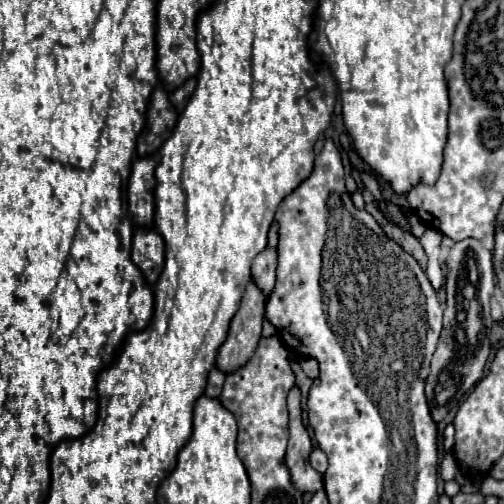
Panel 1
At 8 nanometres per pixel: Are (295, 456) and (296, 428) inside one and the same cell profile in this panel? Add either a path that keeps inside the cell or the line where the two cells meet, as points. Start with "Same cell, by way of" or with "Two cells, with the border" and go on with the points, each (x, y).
Same cell, by way of (298, 442)

